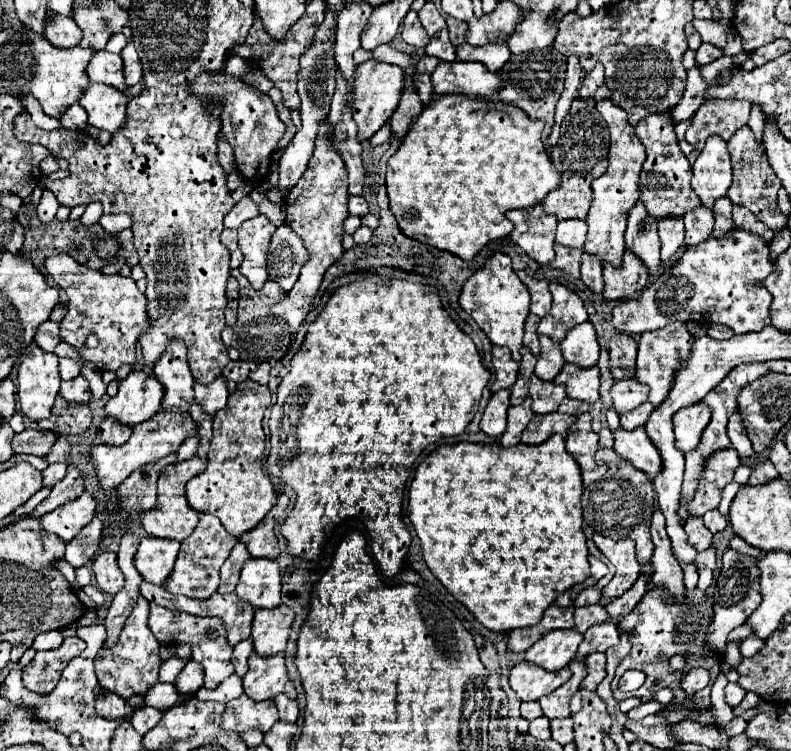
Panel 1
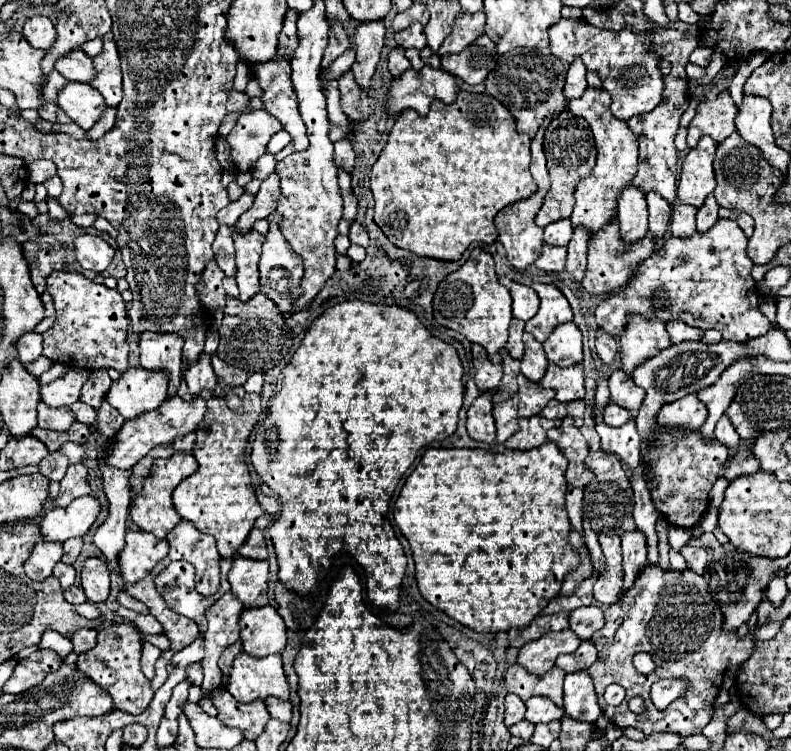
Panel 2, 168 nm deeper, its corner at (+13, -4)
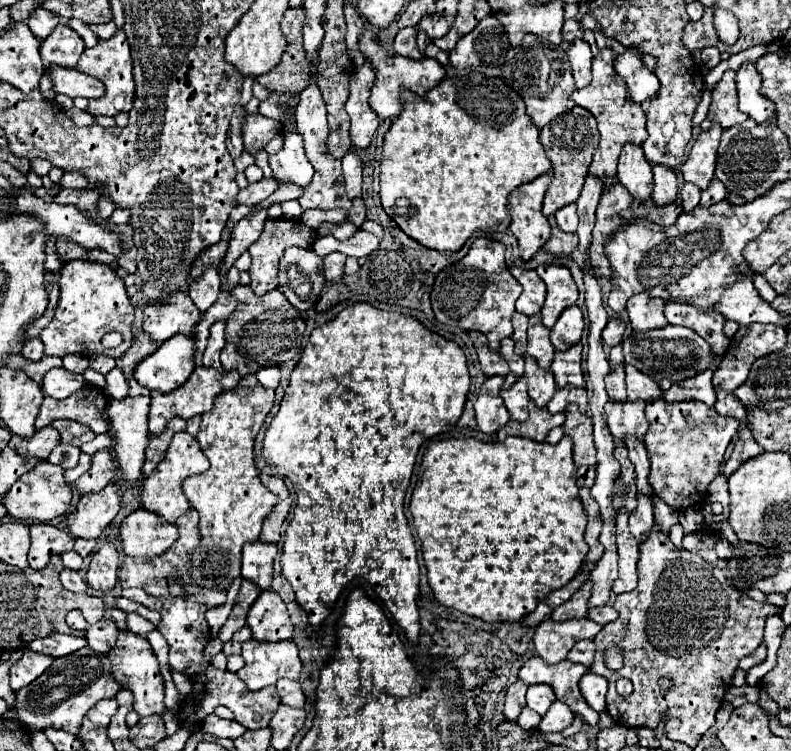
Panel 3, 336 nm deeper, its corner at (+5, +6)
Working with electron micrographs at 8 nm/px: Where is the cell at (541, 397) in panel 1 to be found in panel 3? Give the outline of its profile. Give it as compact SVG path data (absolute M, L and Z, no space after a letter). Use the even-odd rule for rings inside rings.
M524 357L526 361L526 379L528 379L528 395L530 399L538 405L538 407L546 407L546 403L552 399L554 391L556 391L556 383L554 383L554 375L550 369L542 369L538 367L534 357Z

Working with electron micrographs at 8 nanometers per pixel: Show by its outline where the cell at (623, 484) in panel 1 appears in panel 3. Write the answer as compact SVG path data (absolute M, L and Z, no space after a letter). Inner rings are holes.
M618 445L614 449L614 457L622 465L622 473L614 483L612 489L612 501L616 509L636 509L636 473L634 463L628 459L628 449L624 445Z

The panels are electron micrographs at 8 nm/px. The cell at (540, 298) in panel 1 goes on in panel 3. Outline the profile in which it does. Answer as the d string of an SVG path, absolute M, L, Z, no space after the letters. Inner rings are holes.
M510 267L510 273L524 287L520 299L516 301L516 311L526 313L528 317L540 313L546 297L546 287L542 285L542 279L536 275L536 271L526 271L520 267Z

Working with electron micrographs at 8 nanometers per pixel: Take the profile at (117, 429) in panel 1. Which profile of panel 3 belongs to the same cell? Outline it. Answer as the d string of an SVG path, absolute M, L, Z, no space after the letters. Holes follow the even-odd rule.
M114 367L108 375L106 375L106 395L112 399L122 399L128 393L128 383L126 377L122 373L122 369Z

